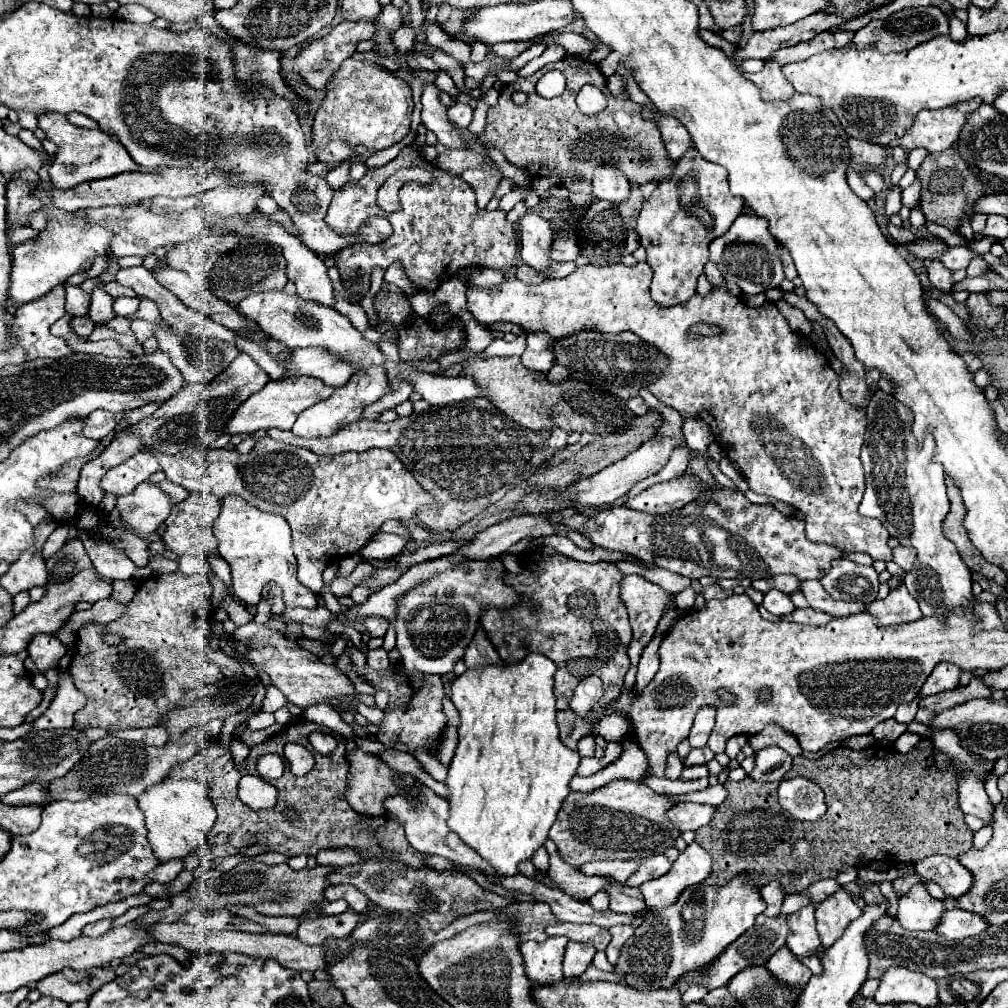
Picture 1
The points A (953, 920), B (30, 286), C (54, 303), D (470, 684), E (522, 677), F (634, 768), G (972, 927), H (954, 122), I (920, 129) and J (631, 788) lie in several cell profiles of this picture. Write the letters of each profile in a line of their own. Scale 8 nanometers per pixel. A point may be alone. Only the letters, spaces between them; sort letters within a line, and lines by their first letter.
A G
B
C
D E
F
H I
J

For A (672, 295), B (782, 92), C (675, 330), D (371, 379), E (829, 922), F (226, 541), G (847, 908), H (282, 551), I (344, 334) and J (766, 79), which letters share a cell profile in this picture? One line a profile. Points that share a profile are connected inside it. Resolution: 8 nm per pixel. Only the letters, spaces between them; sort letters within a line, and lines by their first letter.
A
B J
C
D
E G
F H
I

